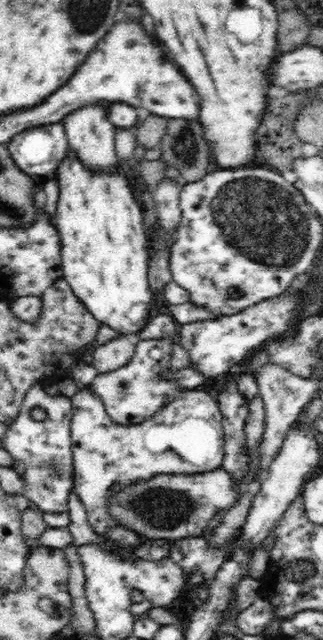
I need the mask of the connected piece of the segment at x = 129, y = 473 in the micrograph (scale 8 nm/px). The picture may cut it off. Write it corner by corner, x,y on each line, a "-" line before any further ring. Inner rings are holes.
86,386
80,388
74,396
69,397
72,402
72,417
70,421
70,435
72,442
72,455
73,455
73,489
76,490
77,497
80,498
81,504
84,505
85,512
87,513
88,523
92,526
94,532
104,538
104,533
110,531
112,527
122,527
117,525
116,520
112,520
108,512
108,503
110,500
110,487
113,484
132,484
140,481
145,481
145,479
150,479
159,474
196,474
205,473
208,470
215,470
223,465
224,451
224,432
223,432
223,415
221,414
219,405
216,403
215,397
207,391
206,388
187,390
182,395
179,395
175,400
170,401
170,403
163,405
152,417
144,419
142,423
134,425
120,425
114,423
112,418
106,413
104,406
102,405
102,400
96,396
95,392
86,389

